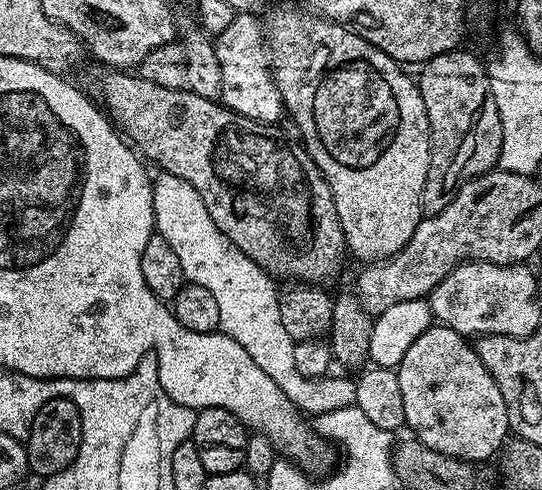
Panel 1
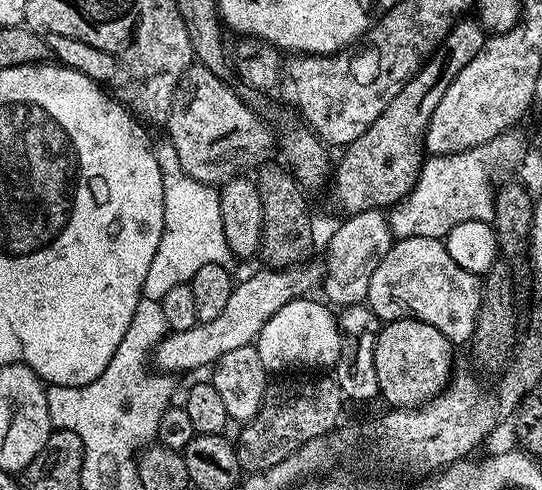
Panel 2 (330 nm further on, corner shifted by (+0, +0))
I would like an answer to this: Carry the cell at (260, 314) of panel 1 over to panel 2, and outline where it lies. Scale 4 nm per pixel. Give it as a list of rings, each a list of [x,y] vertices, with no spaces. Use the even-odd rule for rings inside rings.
[[[171,141],[158,142],[153,152],[164,175],[164,225],[154,262],[150,262],[150,270],[146,270],[144,275],[142,296],[146,300],[159,301],[169,290],[174,290],[174,286],[191,282],[201,266],[227,265],[230,253],[222,226],[219,191],[184,173]]]

